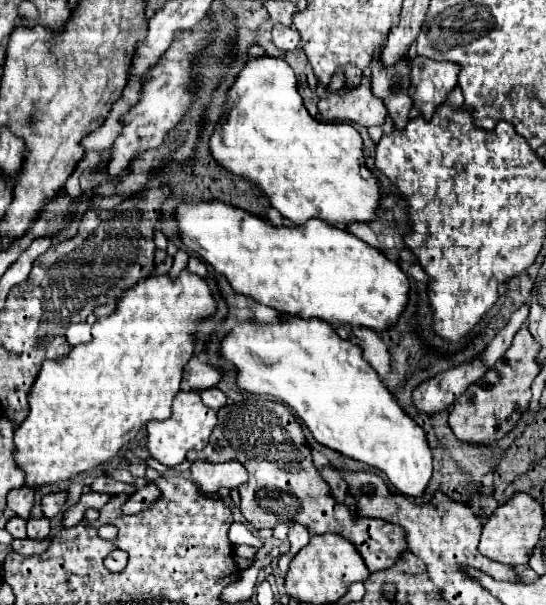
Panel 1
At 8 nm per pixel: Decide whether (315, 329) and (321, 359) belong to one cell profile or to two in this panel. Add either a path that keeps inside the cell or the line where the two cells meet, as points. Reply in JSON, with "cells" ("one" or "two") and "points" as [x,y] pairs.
{"cells":"one","points":[[318,344]]}

